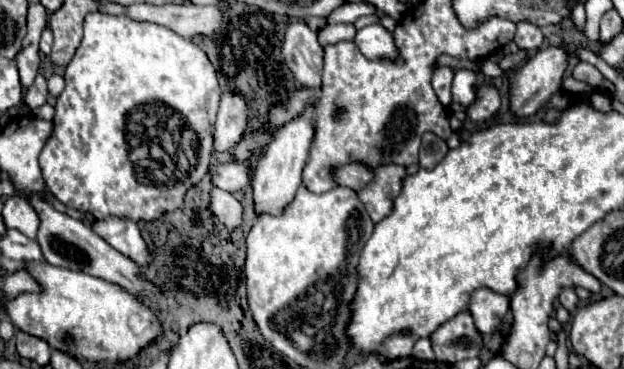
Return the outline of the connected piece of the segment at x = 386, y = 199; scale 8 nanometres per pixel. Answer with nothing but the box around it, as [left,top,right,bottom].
[357,164,405,222]

